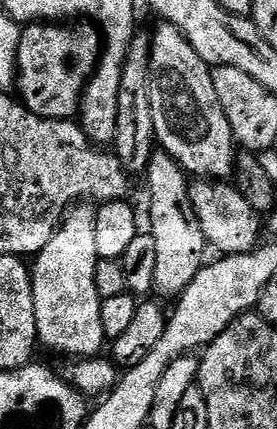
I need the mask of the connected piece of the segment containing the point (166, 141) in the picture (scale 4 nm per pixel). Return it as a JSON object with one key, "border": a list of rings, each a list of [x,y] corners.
{"border":[[[156,23],[151,32],[151,85],[149,102],[153,110],[153,130],[158,147],[168,152],[184,172],[195,178],[223,180],[232,175],[237,159],[235,135],[221,110],[221,98],[213,86],[212,65],[206,64],[189,46],[177,26]]]}

